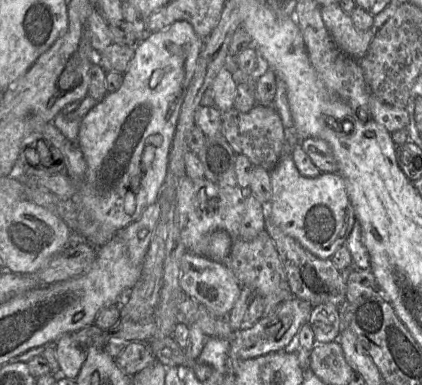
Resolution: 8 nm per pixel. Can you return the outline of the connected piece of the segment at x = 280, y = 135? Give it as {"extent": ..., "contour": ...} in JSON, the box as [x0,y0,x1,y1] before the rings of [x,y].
{"extent":[221,104,284,171],"contour":[[[256,104],[246,113],[235,108],[221,112],[221,133],[236,154],[245,155],[253,166],[271,171],[280,159],[284,144],[284,127],[273,106]]]}

